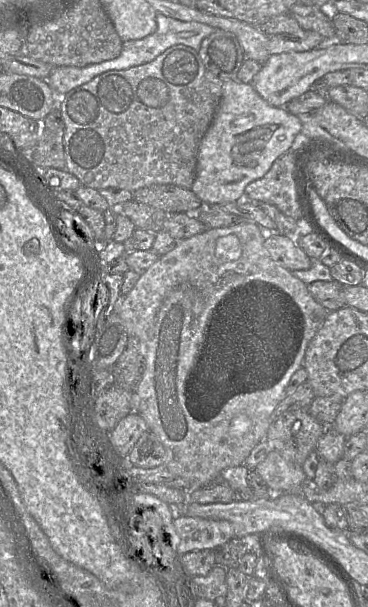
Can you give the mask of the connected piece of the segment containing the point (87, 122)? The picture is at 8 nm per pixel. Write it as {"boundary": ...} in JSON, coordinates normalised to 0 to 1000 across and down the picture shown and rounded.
{"boundary":[[[476,74],[446,84],[416,100],[340,115],[302,115],[277,120],[245,135],[193,148],[177,158],[155,158],[155,178],[166,185],[174,203],[177,275],[185,283],[215,295],[223,305],[261,313],[321,310],[370,315],[421,303],[470,303],[519,311],[533,288],[543,234],[579,199],[590,183],[609,133],[565,115],[538,84],[503,74]]]}

